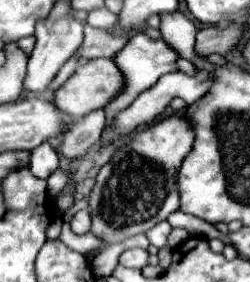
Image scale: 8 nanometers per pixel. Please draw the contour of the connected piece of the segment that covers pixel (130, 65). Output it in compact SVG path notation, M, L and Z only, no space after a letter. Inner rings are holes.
M138 32L138 34L124 46L124 50L114 56L116 66L120 66L120 72L122 72L124 78L126 78L126 86L124 86L124 90L120 92L120 96L116 96L116 100L112 100L112 104L108 104L108 106L104 108L106 116L112 116L112 112L118 112L120 108L126 108L128 104L132 104L132 100L134 100L140 92L152 88L152 86L158 82L160 76L164 76L164 74L168 74L168 72L176 72L176 70L178 70L176 60L178 60L178 54L176 54L162 38L152 40L152 38L148 38L146 34L140 34L140 32Z

